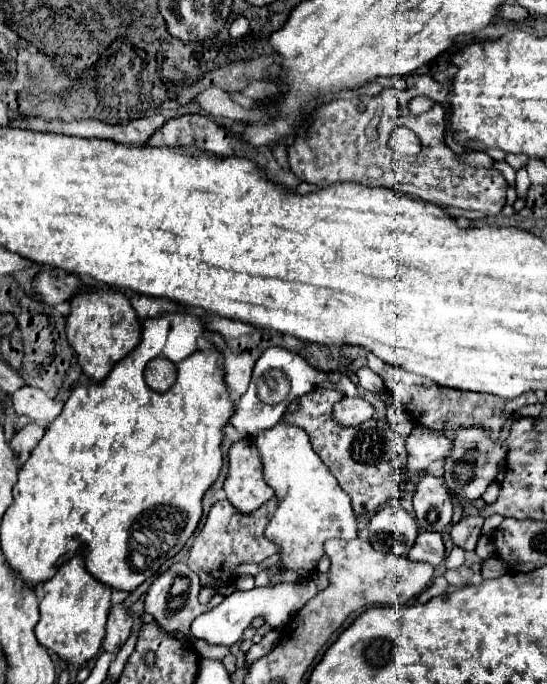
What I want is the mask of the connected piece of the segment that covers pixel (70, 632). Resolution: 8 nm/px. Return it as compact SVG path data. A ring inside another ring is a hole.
M81 555L73 557L67 563L63 563L55 577L43 585L41 619L35 627L35 635L39 643L45 645L49 651L57 653L65 661L81 665L93 659L101 649L109 607L111 589L87 571Z

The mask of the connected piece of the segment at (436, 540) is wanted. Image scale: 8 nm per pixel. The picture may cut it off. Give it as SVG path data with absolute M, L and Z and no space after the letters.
M423 531L419 533L415 545L409 551L409 559L413 561L425 561L437 567L445 559L445 545L441 533L435 531Z

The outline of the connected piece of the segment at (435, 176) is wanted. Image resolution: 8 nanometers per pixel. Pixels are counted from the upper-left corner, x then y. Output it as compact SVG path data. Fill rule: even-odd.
M411 75L407 89L383 89L379 95L335 99L317 109L313 119L303 127L287 149L291 171L307 183L325 189L333 183L361 183L367 187L393 187L405 195L431 201L437 207L467 211L481 211L485 215L497 215L505 205L507 181L497 169L471 167L457 159L447 147L445 135L445 109L443 103L433 103L431 111L411 115L407 109L409 99L417 95L445 97L449 87L437 83L431 75ZM395 127L409 127L421 141L421 151L415 157L401 155L389 147L389 135Z

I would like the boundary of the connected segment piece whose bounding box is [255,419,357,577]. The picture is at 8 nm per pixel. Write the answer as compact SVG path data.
M281 419L277 427L271 427L269 431L261 431L257 435L257 449L263 459L263 469L265 469L265 481L275 489L275 497L279 499L279 507L269 521L265 535L275 541L281 547L281 561L285 563L287 569L303 573L303 577L309 577L309 573L315 571L317 561L323 557L323 543L327 539L355 539L357 537L357 521L351 509L351 499L349 495L339 487L337 479L329 473L325 463L321 463L321 457L313 451L305 431L299 427L291 427Z

